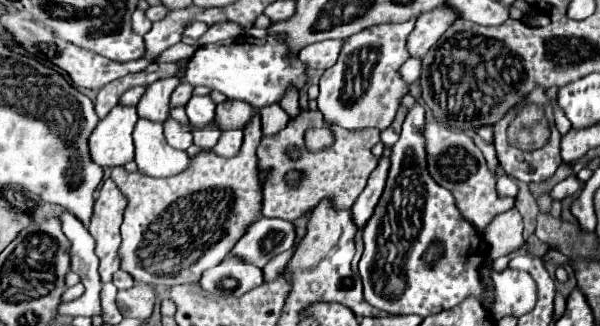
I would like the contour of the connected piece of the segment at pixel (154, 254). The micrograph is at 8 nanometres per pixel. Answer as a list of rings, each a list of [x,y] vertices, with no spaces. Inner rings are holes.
[[[256,114],[250,124],[244,128],[244,144],[234,158],[220,158],[211,151],[201,151],[192,158],[190,168],[172,178],[152,178],[140,172],[126,172],[122,166],[112,168],[112,180],[126,194],[128,206],[124,210],[124,222],[120,228],[122,244],[120,258],[122,270],[134,276],[134,280],[152,284],[152,286],[176,286],[176,284],[196,284],[204,270],[220,264],[234,248],[236,240],[244,236],[248,224],[256,222],[262,212],[262,188],[258,182],[258,164],[256,148],[260,144],[260,116]]]

